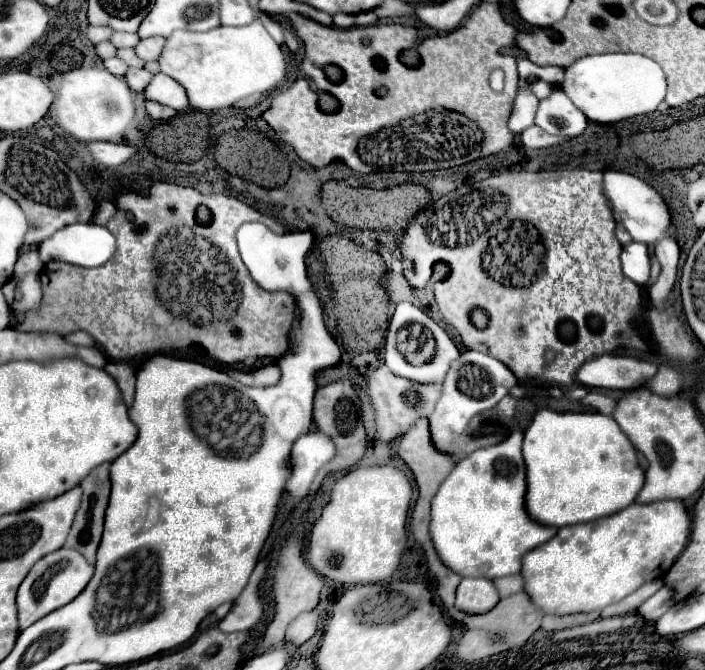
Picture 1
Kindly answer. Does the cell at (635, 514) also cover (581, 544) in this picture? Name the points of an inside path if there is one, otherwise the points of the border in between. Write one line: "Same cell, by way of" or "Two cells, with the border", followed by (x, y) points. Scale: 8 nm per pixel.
Same cell, by way of (615, 529), (584, 546)

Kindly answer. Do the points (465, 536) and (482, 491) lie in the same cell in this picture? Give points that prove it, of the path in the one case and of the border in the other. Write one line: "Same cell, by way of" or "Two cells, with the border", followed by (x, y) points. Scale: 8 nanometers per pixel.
Same cell, by way of (473, 515)

